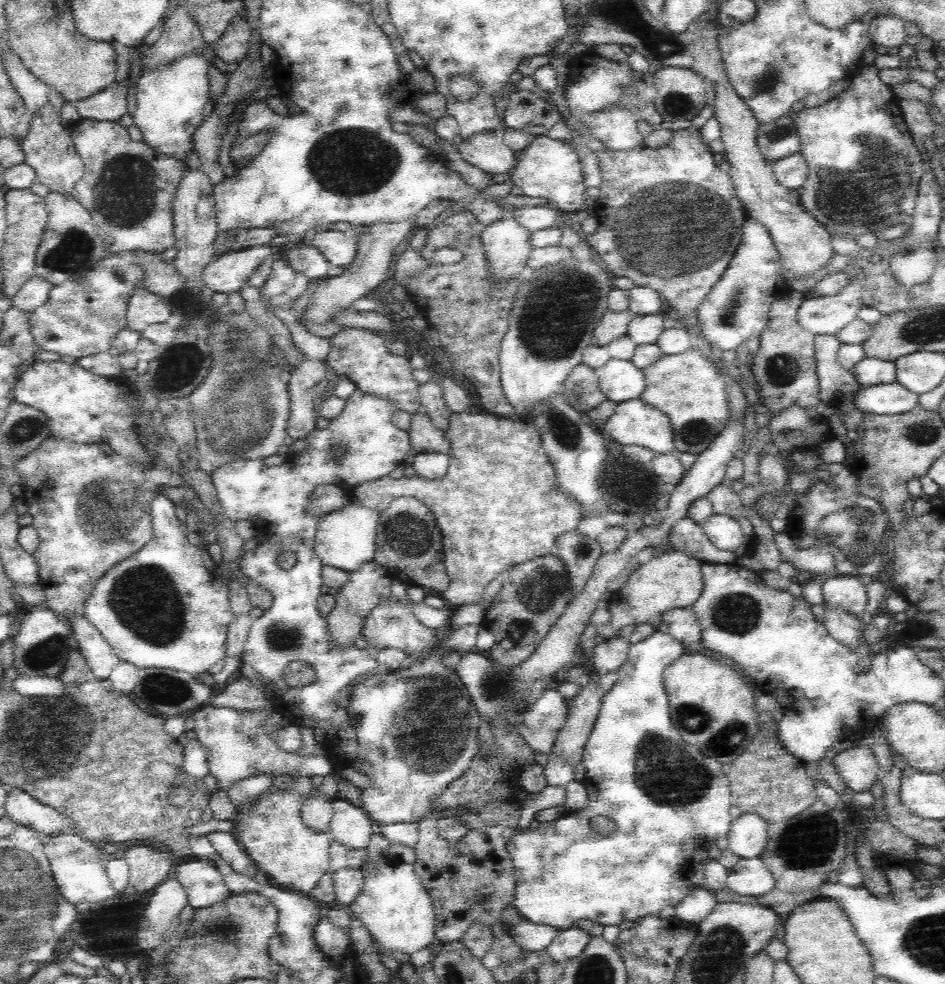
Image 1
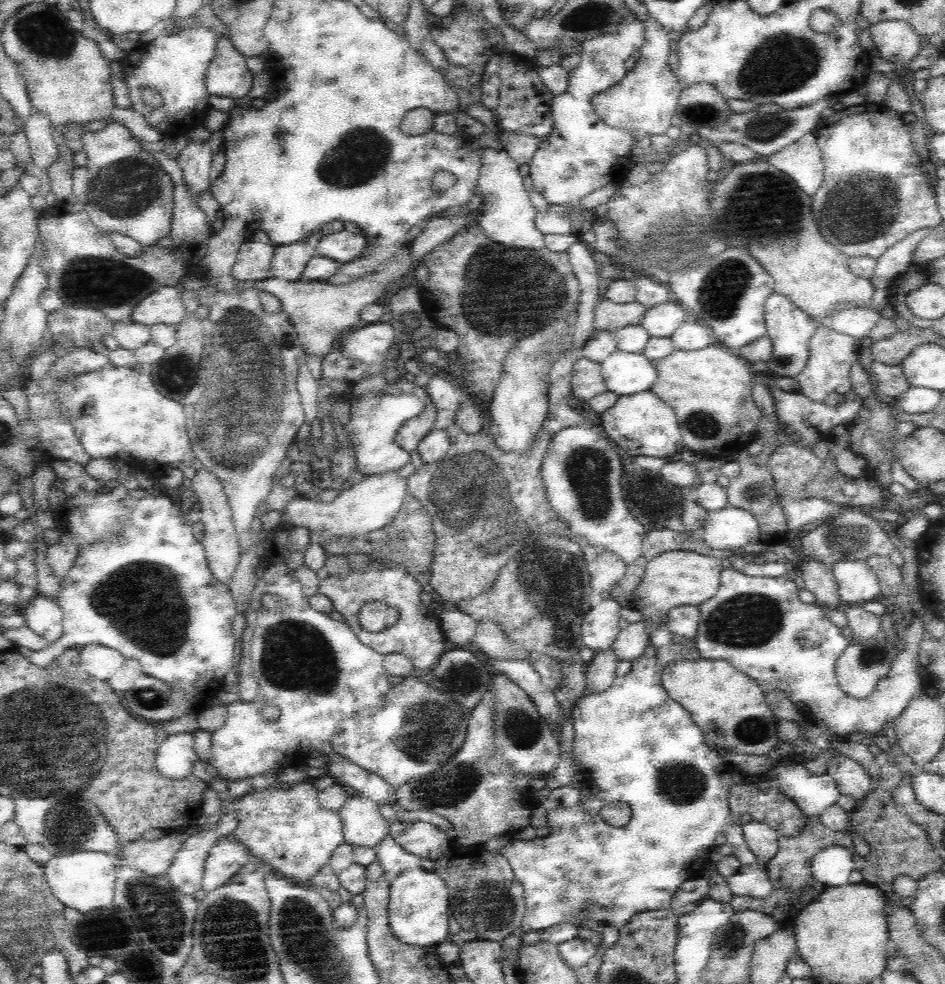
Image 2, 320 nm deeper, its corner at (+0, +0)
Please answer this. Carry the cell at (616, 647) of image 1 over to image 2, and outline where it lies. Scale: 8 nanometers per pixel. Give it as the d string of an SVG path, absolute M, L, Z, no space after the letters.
M640 621L631 625L623 624L611 647L620 660L632 661L644 652L647 644L649 644L647 627Z

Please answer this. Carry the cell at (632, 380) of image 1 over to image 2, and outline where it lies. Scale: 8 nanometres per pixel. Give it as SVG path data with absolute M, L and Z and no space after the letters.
M616 349L601 363L601 373L608 391L628 396L650 390L657 378L656 367L644 354Z

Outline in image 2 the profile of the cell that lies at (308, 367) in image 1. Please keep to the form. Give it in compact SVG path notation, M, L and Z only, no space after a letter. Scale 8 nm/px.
M410 244L400 250L398 256L392 256L386 262L380 262L380 266L366 276L360 276L352 282L344 284L330 284L326 281L301 281L278 279L274 276L266 280L252 283L259 291L269 292L281 302L281 312L287 314L292 326L296 329L300 346L306 357L324 358L332 347L341 339L355 330L360 325L361 312L368 304L375 303L384 288L397 278L407 274L413 268Z

